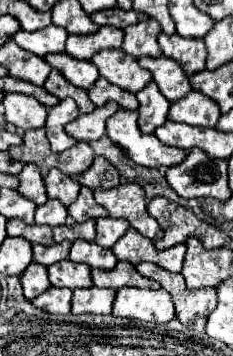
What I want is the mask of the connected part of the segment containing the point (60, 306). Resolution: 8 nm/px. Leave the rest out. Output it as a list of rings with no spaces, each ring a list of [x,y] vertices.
[[[51,287],[45,293],[41,293],[39,297],[35,297],[33,305],[43,309],[43,311],[47,311],[47,313],[67,315],[67,313],[71,313],[71,295],[73,295],[71,289]]]

